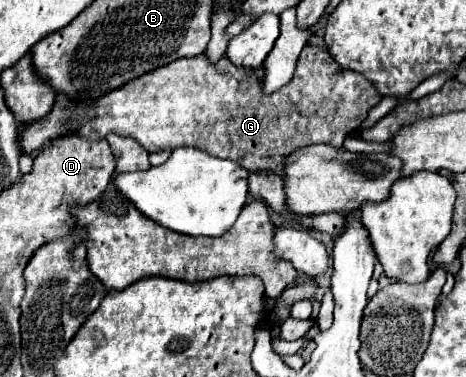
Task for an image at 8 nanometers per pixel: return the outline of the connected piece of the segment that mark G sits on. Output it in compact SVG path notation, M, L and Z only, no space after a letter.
M306 45L302 49L294 79L290 81L290 85L278 89L272 95L262 95L262 79L258 69L246 71L244 67L236 67L226 55L218 63L210 63L206 53L202 53L194 59L176 59L166 67L158 67L158 71L140 75L138 79L132 79L130 83L102 95L96 101L74 103L64 95L56 95L54 109L46 119L24 125L20 129L20 147L22 151L32 153L46 147L54 137L60 135L78 133L86 139L104 139L112 131L136 139L150 153L190 145L206 151L212 157L238 161L238 165L246 167L246 171L270 169L280 175L282 163L278 163L278 159L284 159L284 155L290 155L292 151L314 143L340 147L342 139L348 133L356 131L358 125L364 123L364 119L368 117L368 111L380 101L382 95L378 95L376 87L372 87L362 73L342 69L330 55L330 51L318 45Z

